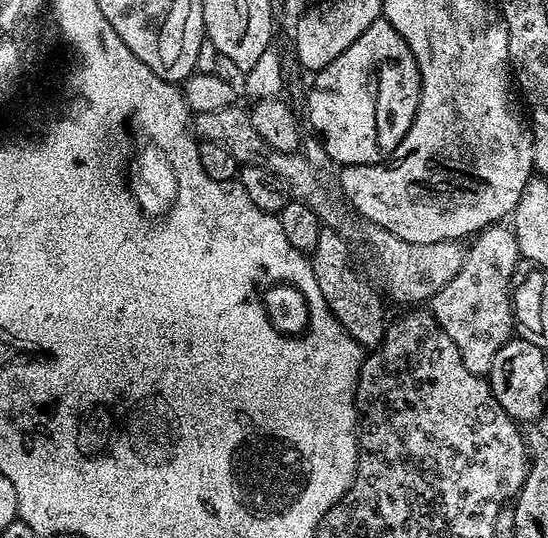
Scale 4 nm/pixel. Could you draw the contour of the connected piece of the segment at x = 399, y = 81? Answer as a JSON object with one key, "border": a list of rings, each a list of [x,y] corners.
{"border":[[[385,19],[372,23],[372,27],[368,27],[368,31],[364,31],[364,35],[360,35],[360,39],[356,39],[356,43],[352,43],[352,47],[348,47],[348,51],[344,51],[336,59],[332,59],[332,63],[328,63],[328,67],[317,70],[313,77],[314,86],[311,87],[310,94],[306,97],[306,113],[310,116],[311,127],[315,129],[311,130],[317,134],[322,146],[326,148],[327,158],[331,162],[338,161],[339,166],[381,165],[393,153],[394,148],[400,144],[406,132],[412,127],[414,117],[418,113],[418,100],[422,98],[422,80],[420,79],[418,64],[408,47],[408,43],[398,34],[396,27],[392,27],[392,23]]]}

